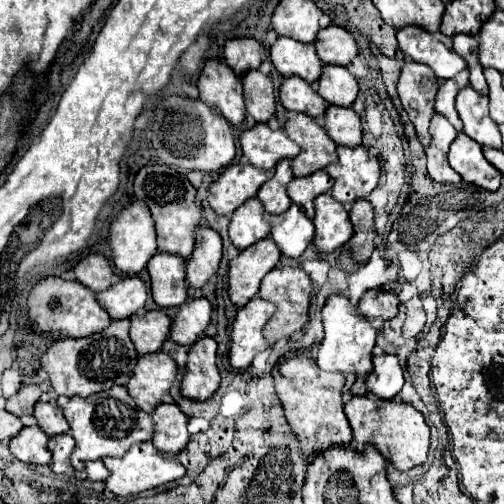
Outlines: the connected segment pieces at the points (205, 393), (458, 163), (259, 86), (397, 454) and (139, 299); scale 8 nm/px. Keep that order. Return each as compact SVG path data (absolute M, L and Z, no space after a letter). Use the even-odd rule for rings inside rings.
M200 338L188 352L188 372L180 392L188 400L208 400L220 388L220 370L216 366L218 344L214 338Z
M460 134L452 142L448 160L450 160L450 166L462 176L462 180L466 180L470 184L476 184L476 186L492 190L492 192L498 190L502 184L500 172L496 172L496 168L492 168L492 164L488 164L488 160L484 160L482 148L464 134Z
M260 70L248 72L244 78L246 110L256 122L268 122L276 114L276 96L272 80Z
M352 396L344 412L352 426L356 448L364 450L364 444L374 444L380 454L388 458L398 470L410 470L412 466L426 462L426 452L430 446L430 428L424 422L424 416L412 404L402 400Z
M124 278L118 284L110 286L108 290L98 292L96 298L102 304L102 308L110 314L110 318L120 320L130 318L140 308L144 308L148 290L140 278Z

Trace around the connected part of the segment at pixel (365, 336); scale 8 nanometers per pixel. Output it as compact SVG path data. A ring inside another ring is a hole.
M332 294L322 308L322 322L324 322L324 340L316 356L316 364L328 372L356 372L366 374L372 370L372 348L376 344L376 330L372 328L370 320L360 316L358 308L348 300L344 294Z

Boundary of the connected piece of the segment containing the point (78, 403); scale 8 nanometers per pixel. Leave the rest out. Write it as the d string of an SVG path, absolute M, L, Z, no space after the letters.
M112 386L110 390L88 398L72 396L64 408L64 416L70 424L70 434L76 440L74 456L82 462L102 460L106 456L124 456L132 444L148 442L154 430L152 416L136 408L136 402L132 396L128 396L128 390L124 386Z

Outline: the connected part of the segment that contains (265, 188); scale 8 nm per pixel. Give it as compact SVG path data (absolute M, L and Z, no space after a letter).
M280 160L276 164L274 172L276 172L274 178L268 180L266 184L262 184L262 188L260 188L260 192L258 192L256 198L262 202L262 206L264 206L266 212L280 214L280 212L284 212L292 204L290 198L288 198L288 194L286 194L286 186L294 178L290 160Z

